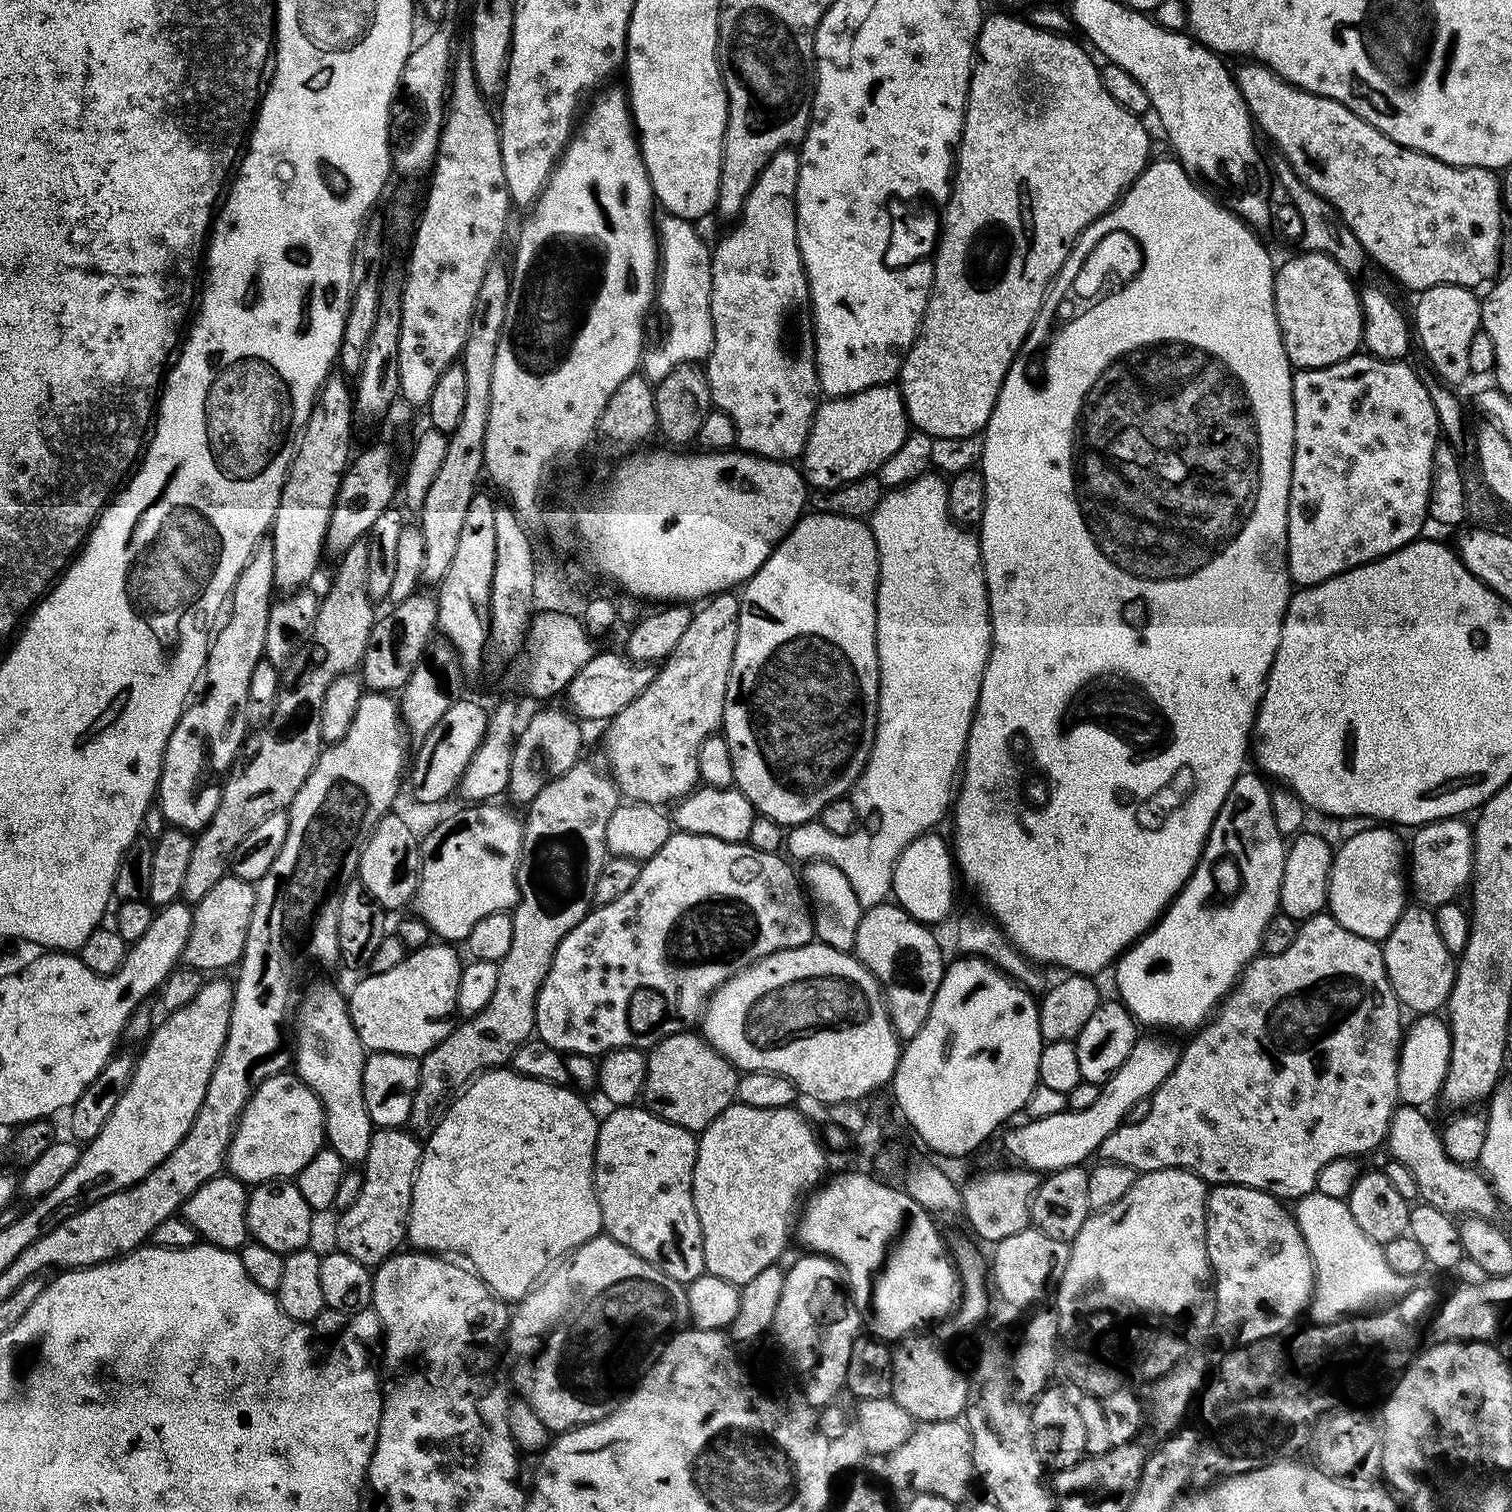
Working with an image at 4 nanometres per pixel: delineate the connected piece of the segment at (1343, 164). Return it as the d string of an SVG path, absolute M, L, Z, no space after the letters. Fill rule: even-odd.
M1244 62L1241 64L1244 65L1238 70L1235 69L1234 72L1236 85L1240 88L1242 98L1248 104L1248 111L1252 114L1255 127L1263 135L1265 132L1282 148L1284 158L1296 171L1296 176L1322 198L1326 198L1338 210L1338 214L1346 222L1346 226L1350 226L1350 230L1354 230L1354 238L1358 238L1358 242L1362 242L1365 257L1368 257L1371 261L1373 259L1380 267L1385 268L1398 283L1413 288L1413 293L1416 294L1426 291L1430 286L1438 286L1439 284L1457 284L1463 288L1476 290L1479 289L1478 286L1483 280L1489 279L1488 281L1491 281L1497 275L1496 267L1500 264L1500 239L1504 236L1506 204L1502 199L1501 177L1493 169L1455 168L1433 156L1403 148L1401 144L1394 142L1374 126L1370 126L1370 122L1366 122L1361 116L1354 114L1354 110L1350 110L1342 102L1302 90L1281 78L1277 72L1270 70L1265 64L1259 62Z

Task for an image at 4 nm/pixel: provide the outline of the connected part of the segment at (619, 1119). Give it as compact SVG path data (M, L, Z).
M616 1106L611 1109L612 1113L608 1117L599 1121L596 1129L596 1149L594 1150L594 1166L592 1167L592 1177L596 1183L596 1197L598 1206L602 1210L602 1218L599 1223L603 1231L610 1237L627 1247L642 1259L659 1265L672 1277L682 1276L685 1270L698 1272L703 1269L702 1261L702 1230L698 1226L698 1214L694 1210L694 1198L692 1197L692 1175L694 1174L694 1162L696 1161L696 1141L697 1137L691 1132L687 1132L682 1126L666 1122L658 1118L643 1106Z

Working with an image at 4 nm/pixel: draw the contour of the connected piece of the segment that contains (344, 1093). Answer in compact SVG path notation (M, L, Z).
M326 984L311 996L305 995L294 1020L294 1072L320 1099L324 1109L327 1147L344 1159L345 1165L363 1165L370 1150L374 1125L362 1094L362 1070L366 1049L354 1030L345 993Z

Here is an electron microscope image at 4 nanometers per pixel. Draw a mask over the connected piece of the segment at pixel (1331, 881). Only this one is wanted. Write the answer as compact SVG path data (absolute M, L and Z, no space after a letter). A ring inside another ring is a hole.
M1372 826L1356 832L1344 845L1335 849L1332 858L1332 869L1328 879L1327 911L1346 930L1358 934L1367 940L1383 942L1390 934L1392 927L1398 922L1406 907L1406 844L1395 836L1388 826Z

